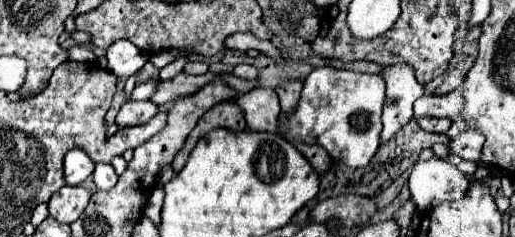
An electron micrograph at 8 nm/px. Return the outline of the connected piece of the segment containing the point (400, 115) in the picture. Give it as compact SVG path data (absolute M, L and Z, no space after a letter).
M383 65L379 73L385 79L387 95L383 107L383 131L381 141L391 139L411 119L413 103L425 93L425 85L419 85L409 65Z

